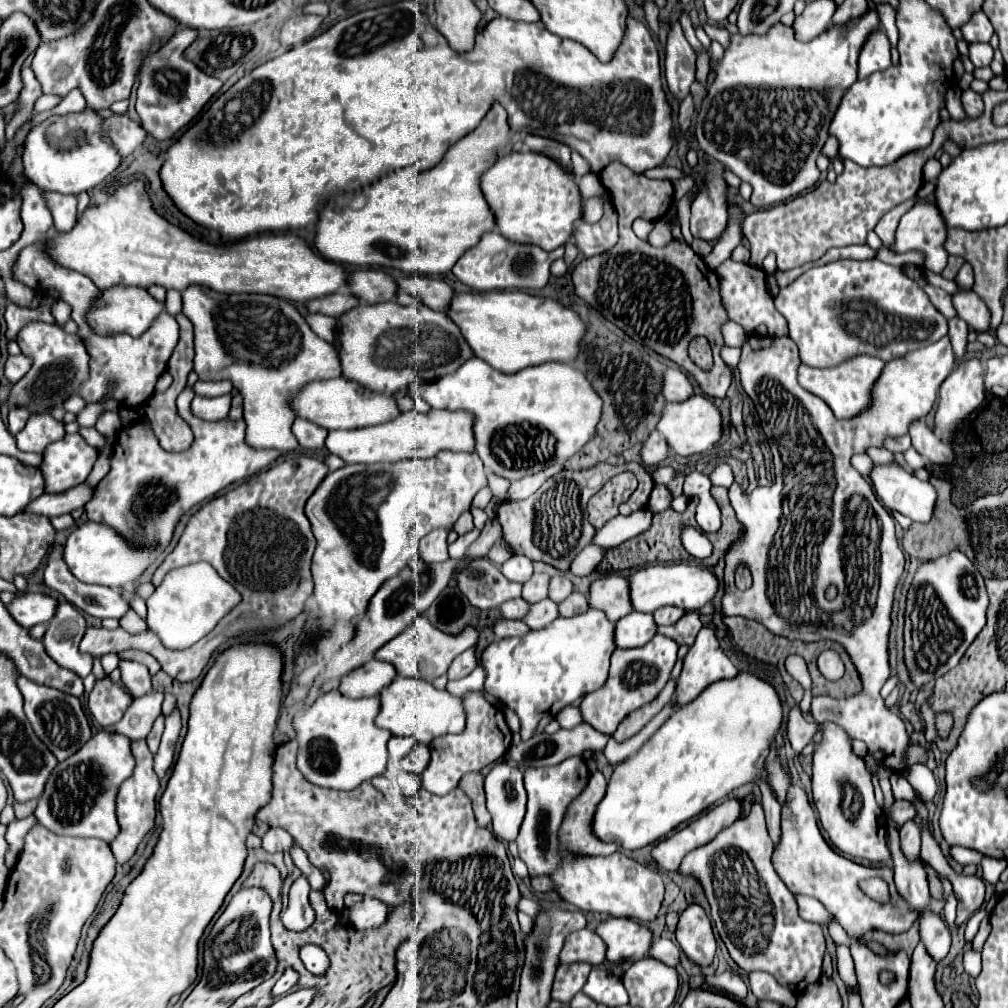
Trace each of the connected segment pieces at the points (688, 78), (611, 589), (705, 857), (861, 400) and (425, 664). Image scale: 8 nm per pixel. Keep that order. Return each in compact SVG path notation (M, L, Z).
M679 21L674 22L666 42L666 80L670 92L682 100L690 92L696 72L696 52L688 44Z
M602 574L598 580L592 582L588 602L592 608L604 610L610 622L616 622L624 618L626 614L634 612L626 576Z
M754 803L746 818L740 818L738 824L728 826L712 842L688 854L678 872L692 876L704 888L712 922L732 960L746 972L770 972L778 984L790 986L796 992L800 982L806 988L822 976L826 940L818 924L800 918L794 894L772 868L772 848L763 808Z
M856 356L856 360L850 360L848 364L840 364L840 368L808 368L800 364L798 370L798 382L812 394L820 396L834 412L836 418L854 418L860 416L870 408L872 400L872 388L876 380L880 378L886 362L874 356Z
M416 616L416 620L406 628L406 632L398 634L396 638L392 638L388 644L384 644L374 656L378 660L390 662L394 664L394 668L398 670L400 676L410 676L410 678L422 678L432 682L434 678L446 674L446 670L450 668L452 660L462 654L464 650L472 648L478 642L480 632L474 626L466 626L460 634L446 634L438 628L434 628L426 616Z

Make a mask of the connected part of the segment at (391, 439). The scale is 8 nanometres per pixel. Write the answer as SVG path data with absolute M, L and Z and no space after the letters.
M416 410L404 412L392 422L354 428L354 430L330 430L326 448L330 454L340 456L346 464L376 464L376 462L398 462L410 458L434 458L442 450L452 452L474 452L474 414L466 410L430 410L420 414Z

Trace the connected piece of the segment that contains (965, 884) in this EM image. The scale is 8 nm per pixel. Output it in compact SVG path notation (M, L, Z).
M950 866L942 868L940 874L950 880L952 888L954 888L954 896L958 898L956 926L960 926L962 922L966 922L982 906L984 894L986 894L986 882L978 876L968 876L968 874L956 872Z

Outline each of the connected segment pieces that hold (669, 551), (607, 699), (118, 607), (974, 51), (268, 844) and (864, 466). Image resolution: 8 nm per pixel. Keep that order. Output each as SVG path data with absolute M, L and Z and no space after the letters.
M692 497L686 512L682 512L682 514L676 512L676 510L664 510L664 512L654 514L652 528L642 532L640 536L634 536L634 538L626 540L618 548L610 548L606 558L598 566L598 570L600 572L618 572L618 570L632 570L632 568L638 568L638 566L646 566L646 564L652 564L652 562L690 562L692 556L684 550L680 534L682 534L684 526L698 528L698 524L694 522L694 508L697 504L698 498Z
M656 634L646 646L642 648L630 648L630 650L616 650L612 654L612 666L610 666L610 676L608 684L588 696L584 696L580 710L584 722L594 726L598 732L612 736L618 728L618 724L624 720L624 716L632 714L634 710L642 708L644 704L652 702L666 682L670 680L670 672L676 664L676 652L678 644L662 634Z
M56 542L48 554L48 564L44 568L44 586L56 594L60 594L62 598L66 598L70 604L74 604L76 608L80 608L82 612L94 616L94 618L124 618L130 610L130 604L116 592L116 588L108 588L108 586L96 586L96 584L84 584L80 580L76 580L76 576L68 570L64 558L62 558L62 546Z
M970 44L970 60L976 68L986 68L992 64L994 48L990 44Z
M270 828L262 838L262 848L270 853L290 852L292 836L282 828Z
M856 454L851 458L851 464L864 477L868 478L873 468L873 462L867 454Z

